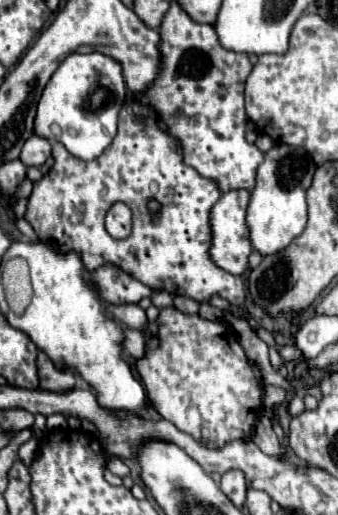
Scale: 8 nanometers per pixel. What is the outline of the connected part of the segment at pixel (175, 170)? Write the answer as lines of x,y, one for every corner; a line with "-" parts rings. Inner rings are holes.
131,100
121,108
119,114
119,132
113,138
111,146
95,160
85,162
71,156
61,142
53,144
53,168
33,184
33,192
27,202
25,220
35,228
41,240
55,238
63,252
75,250
81,254
83,264
89,272
97,270
101,264
111,262
129,272
133,278
141,280
151,290
165,290
173,296
187,296
197,302
207,302
213,294
229,300
235,306
245,304
245,284
239,276
233,276
213,264
209,256
211,248
211,224
209,212
213,204
219,200
221,190
215,180
201,176
195,168
183,162
181,144
177,138
169,136
167,130
159,126
159,116
149,108
149,104
-
123,202
133,212
133,232
125,240
115,240
105,230
105,214
115,204
-
149,202
159,202
159,212
149,210

